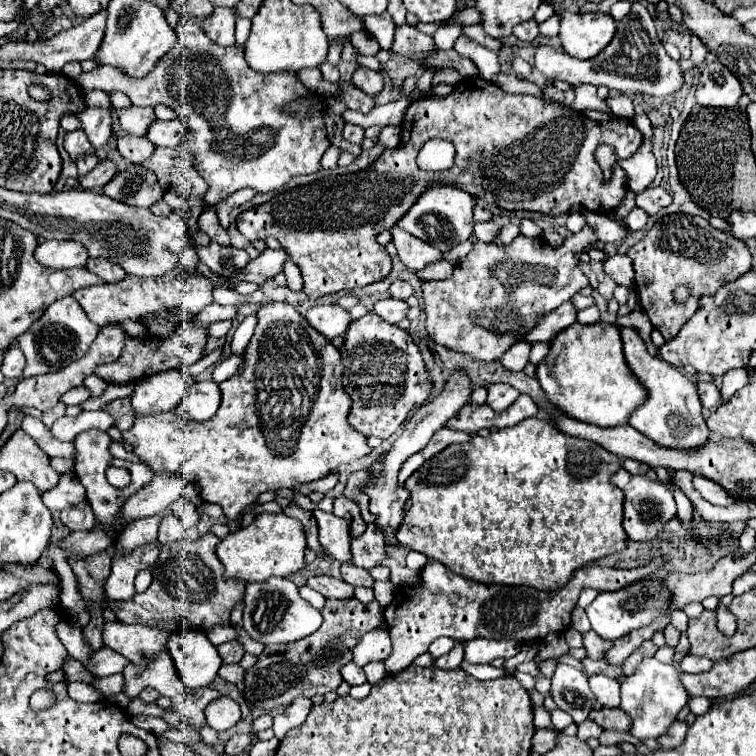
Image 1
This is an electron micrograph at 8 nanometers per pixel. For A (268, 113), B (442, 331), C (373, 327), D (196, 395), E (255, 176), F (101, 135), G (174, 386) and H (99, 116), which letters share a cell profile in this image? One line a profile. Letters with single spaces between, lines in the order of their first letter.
A E
B
C
D
F H
G

